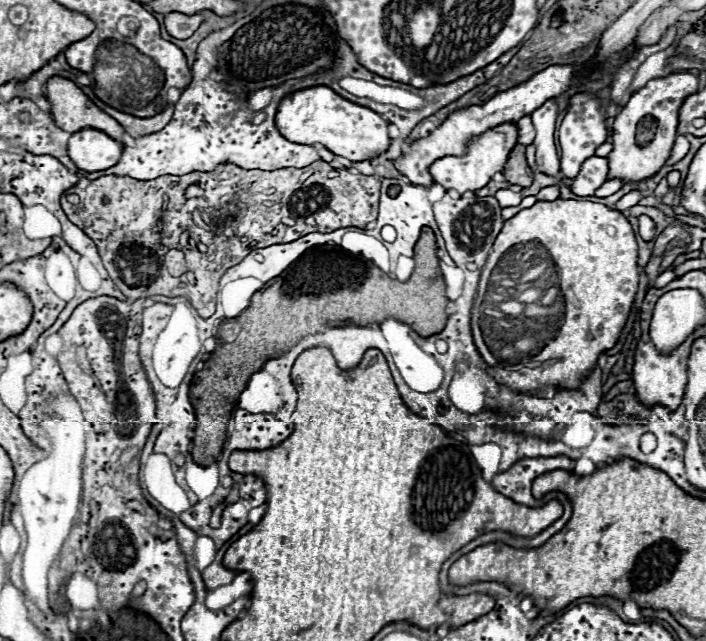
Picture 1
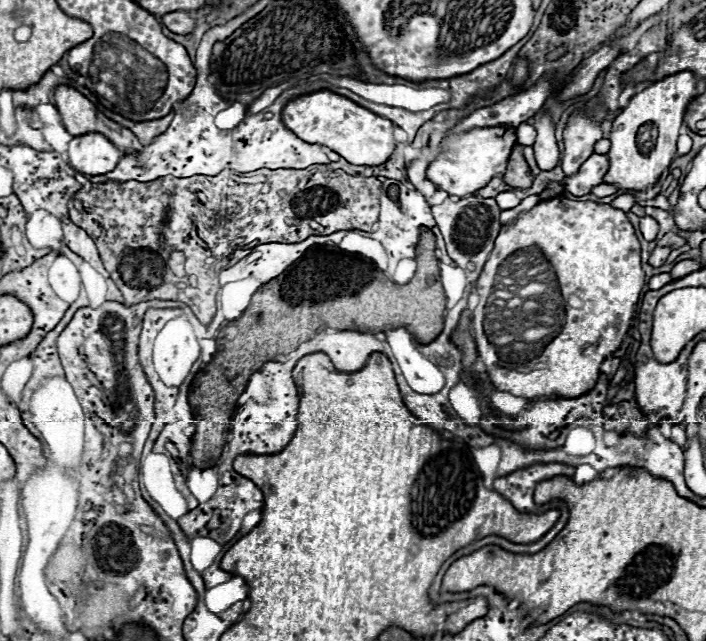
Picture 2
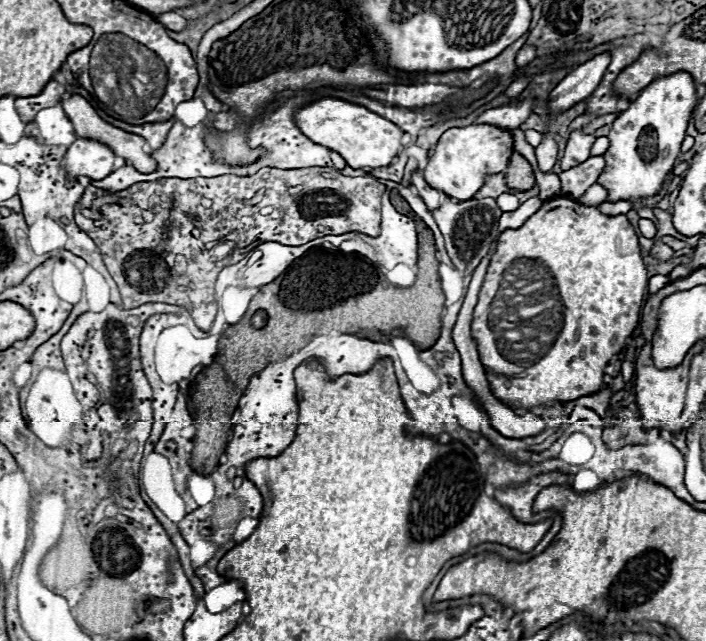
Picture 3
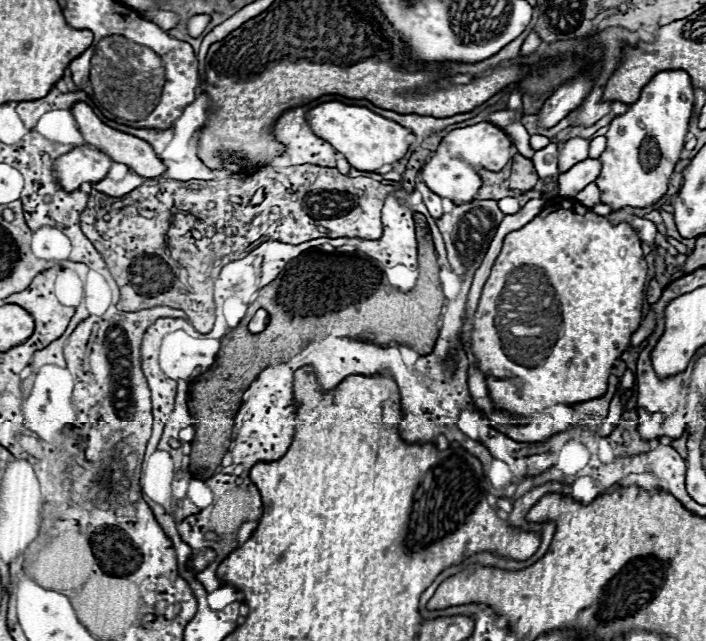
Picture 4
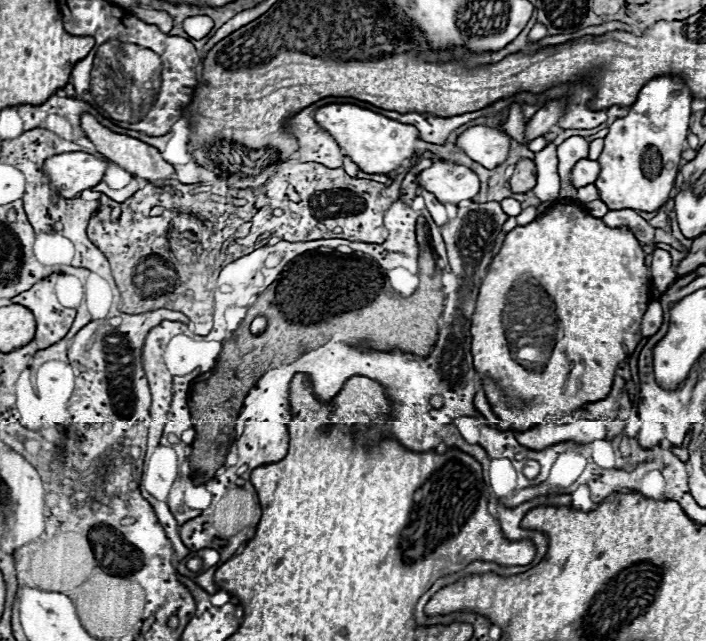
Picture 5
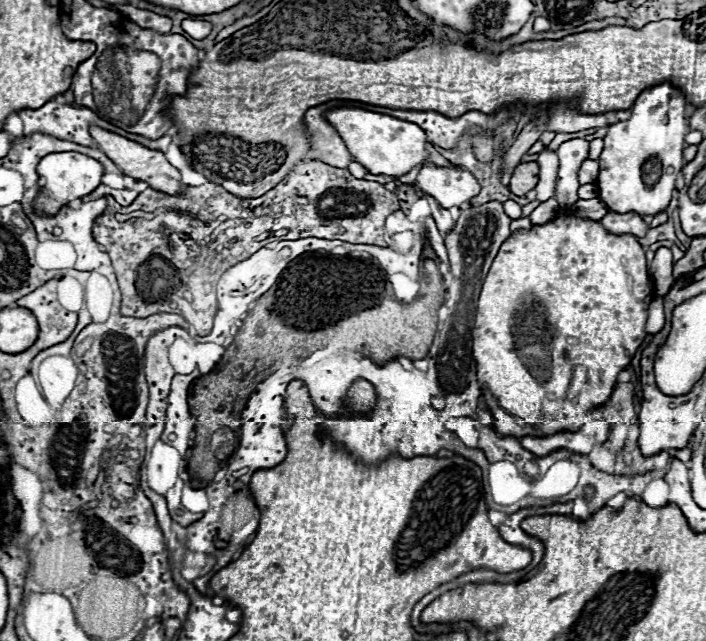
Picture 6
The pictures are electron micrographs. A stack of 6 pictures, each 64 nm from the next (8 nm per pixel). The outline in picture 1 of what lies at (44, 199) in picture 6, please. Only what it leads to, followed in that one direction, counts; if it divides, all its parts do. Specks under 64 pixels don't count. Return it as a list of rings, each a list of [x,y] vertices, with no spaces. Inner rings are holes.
[[[82,130],[72,134],[68,156],[78,170],[100,172],[118,164],[124,146],[100,130]]]

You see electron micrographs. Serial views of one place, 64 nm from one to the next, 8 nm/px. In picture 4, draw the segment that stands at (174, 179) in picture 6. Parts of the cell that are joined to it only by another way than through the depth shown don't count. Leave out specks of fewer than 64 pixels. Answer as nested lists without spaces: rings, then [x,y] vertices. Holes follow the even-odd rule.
[[[76,104],[76,106],[72,108],[72,114],[74,114],[76,122],[78,122],[78,128],[80,128],[84,140],[86,140],[90,146],[94,146],[96,150],[102,150],[104,154],[108,154],[114,162],[126,164],[132,172],[136,172],[136,174],[140,174],[140,176],[144,176],[144,178],[156,178],[156,176],[162,176],[162,174],[166,172],[164,162],[156,156],[156,152],[152,150],[152,146],[150,146],[148,142],[144,142],[144,140],[140,140],[140,138],[136,138],[136,136],[118,132],[118,130],[106,126],[106,124],[92,112],[90,106],[86,106],[86,104]]]

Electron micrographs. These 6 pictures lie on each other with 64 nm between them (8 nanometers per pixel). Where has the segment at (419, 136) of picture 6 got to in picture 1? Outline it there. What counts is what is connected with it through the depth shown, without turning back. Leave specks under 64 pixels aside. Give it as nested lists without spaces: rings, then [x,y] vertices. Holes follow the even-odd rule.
[[[314,86],[286,96],[276,112],[276,126],[282,136],[302,144],[322,144],[330,152],[348,158],[350,162],[364,162],[384,154],[390,148],[388,122],[374,110],[358,106],[338,96],[328,86]]]

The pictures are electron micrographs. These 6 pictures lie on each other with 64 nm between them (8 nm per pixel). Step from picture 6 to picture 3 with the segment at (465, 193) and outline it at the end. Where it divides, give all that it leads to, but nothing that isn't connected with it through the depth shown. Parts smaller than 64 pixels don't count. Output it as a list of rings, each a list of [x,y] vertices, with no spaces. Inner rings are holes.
[[[470,124],[464,128],[450,128],[438,140],[436,152],[424,168],[426,182],[446,196],[458,200],[472,200],[474,194],[482,188],[486,174],[502,172],[512,154],[512,134],[508,130],[490,126],[490,124]]]

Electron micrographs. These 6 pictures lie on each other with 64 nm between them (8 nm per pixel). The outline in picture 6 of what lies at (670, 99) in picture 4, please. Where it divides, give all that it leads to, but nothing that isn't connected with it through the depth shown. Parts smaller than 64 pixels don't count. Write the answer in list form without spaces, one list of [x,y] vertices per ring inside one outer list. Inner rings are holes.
[[[658,84],[644,90],[632,106],[632,118],[608,126],[604,138],[604,150],[600,154],[600,174],[596,180],[598,198],[608,206],[610,212],[626,214],[636,212],[640,216],[656,216],[664,212],[672,200],[676,178],[684,166],[682,152],[686,148],[684,136],[688,134],[686,122],[686,98],[672,84]],[[648,168],[660,172],[656,184],[646,186],[644,174]]]

